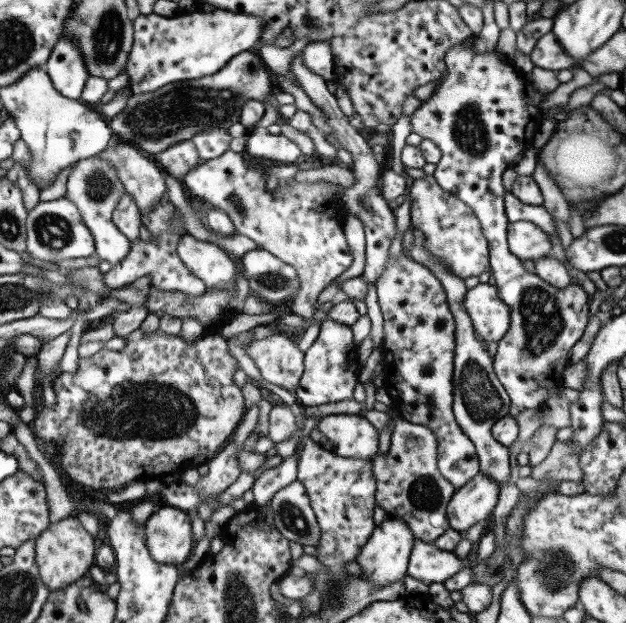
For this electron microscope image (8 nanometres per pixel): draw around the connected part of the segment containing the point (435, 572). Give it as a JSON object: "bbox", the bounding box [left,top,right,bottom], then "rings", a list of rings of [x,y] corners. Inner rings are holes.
{"bbox":[407,539,468,585],"rings":[[[416,539],[409,556],[407,574],[427,585],[443,583],[466,566],[468,563],[464,563],[454,551],[443,551],[434,543]]]}

